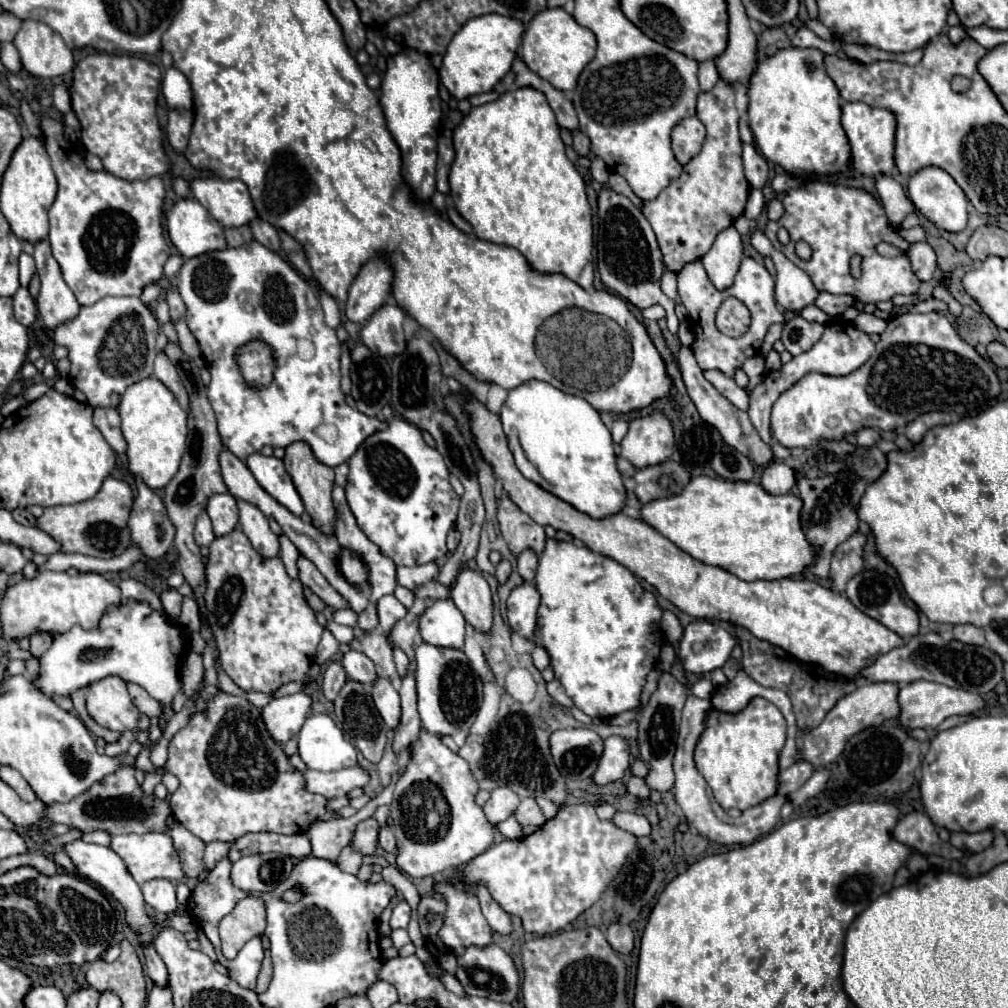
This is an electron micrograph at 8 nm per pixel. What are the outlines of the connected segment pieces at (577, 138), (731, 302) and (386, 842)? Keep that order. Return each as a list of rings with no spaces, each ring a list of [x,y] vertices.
[[[573,130],[571,136],[573,136],[573,148],[575,148],[575,152],[581,154],[581,156],[587,156],[589,154],[589,144],[591,144],[589,138],[581,130]]]
[[[725,298],[717,310],[717,328],[725,336],[743,336],[749,330],[751,312],[737,298]]]
[[[383,828],[381,832],[379,832],[379,844],[381,844],[381,848],[385,850],[385,852],[395,852],[397,848],[395,848],[395,836],[393,836],[393,832],[389,830],[389,828]]]

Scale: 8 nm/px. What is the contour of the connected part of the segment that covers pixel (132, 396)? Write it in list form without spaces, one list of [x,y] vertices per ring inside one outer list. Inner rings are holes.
[[[155,376],[131,384],[117,406],[123,420],[123,436],[127,440],[127,470],[139,476],[151,490],[161,490],[177,474],[187,440],[187,414],[181,410],[173,394]]]

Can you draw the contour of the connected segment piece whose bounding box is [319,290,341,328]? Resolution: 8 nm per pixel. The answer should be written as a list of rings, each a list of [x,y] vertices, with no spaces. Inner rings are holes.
[[[319,292],[321,296],[319,296],[319,302],[321,302],[321,308],[323,308],[323,312],[325,312],[325,324],[327,326],[331,326],[331,328],[337,328],[339,326],[339,308],[337,308],[337,304],[335,304],[335,300],[333,300],[333,296],[329,296],[327,292]]]

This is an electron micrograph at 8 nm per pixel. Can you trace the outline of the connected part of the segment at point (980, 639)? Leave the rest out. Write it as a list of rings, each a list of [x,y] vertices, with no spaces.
[[[961,624],[961,626],[955,626],[953,630],[955,638],[963,644],[975,644],[975,646],[983,646],[985,644],[985,634],[981,628],[973,626],[973,624]]]

